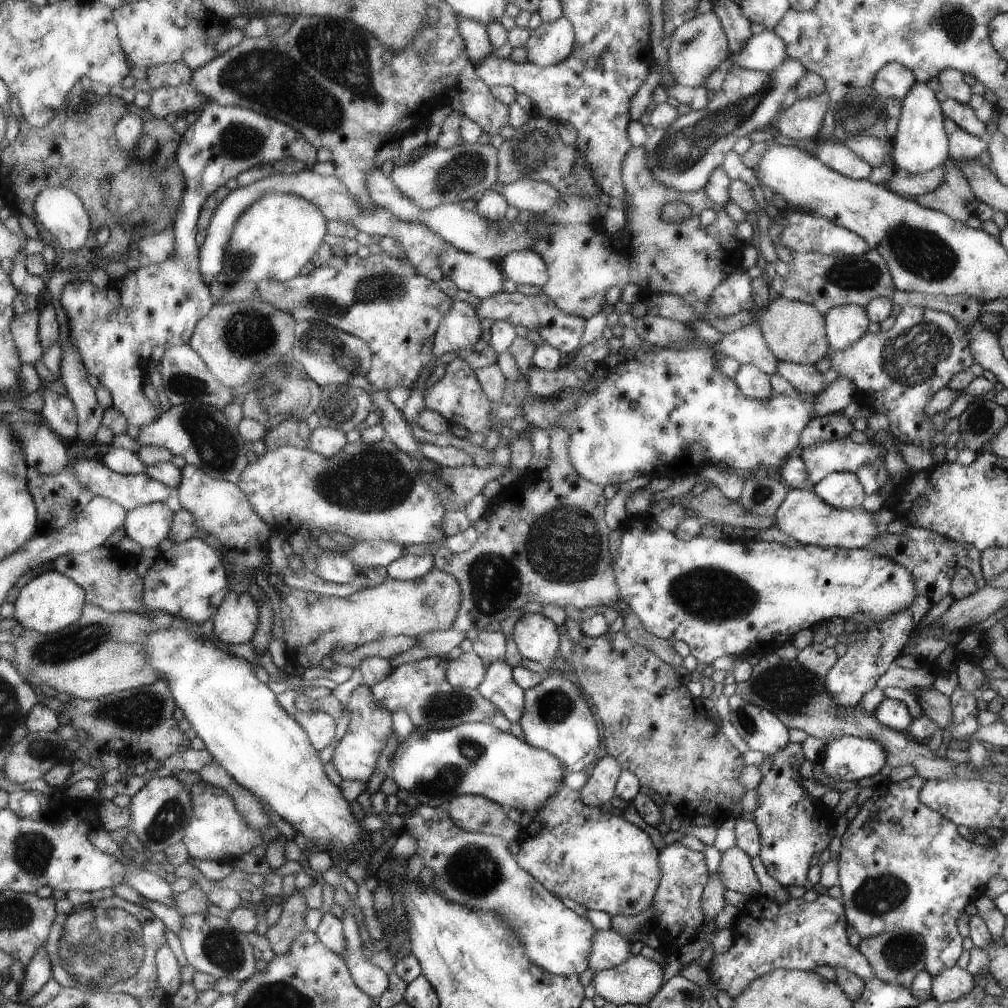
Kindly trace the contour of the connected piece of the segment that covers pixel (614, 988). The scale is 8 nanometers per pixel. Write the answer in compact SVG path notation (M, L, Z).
M634 955L614 968L596 971L591 984L594 985L597 995L602 996L608 1002L614 1002L616 1005L629 1004L640 1007L648 1005L654 995L664 986L666 982L664 967L652 959L647 959L642 955Z

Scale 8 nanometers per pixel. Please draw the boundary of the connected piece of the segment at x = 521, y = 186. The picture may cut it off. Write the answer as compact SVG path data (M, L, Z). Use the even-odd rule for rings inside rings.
M526 177L515 179L509 185L504 185L502 194L508 204L512 204L520 211L532 213L547 211L560 196L560 192L551 184Z

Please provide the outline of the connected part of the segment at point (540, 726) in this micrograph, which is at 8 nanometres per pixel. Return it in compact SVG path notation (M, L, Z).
M556 673L525 690L524 712L520 717L522 739L539 749L546 749L557 756L570 773L586 771L596 762L596 750L600 744L600 732L594 716L574 679Z

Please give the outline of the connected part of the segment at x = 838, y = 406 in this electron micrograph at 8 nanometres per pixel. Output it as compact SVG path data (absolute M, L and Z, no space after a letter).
M840 377L820 394L817 394L817 416L821 417L836 411L844 410L852 400L856 399L854 384L846 377Z

